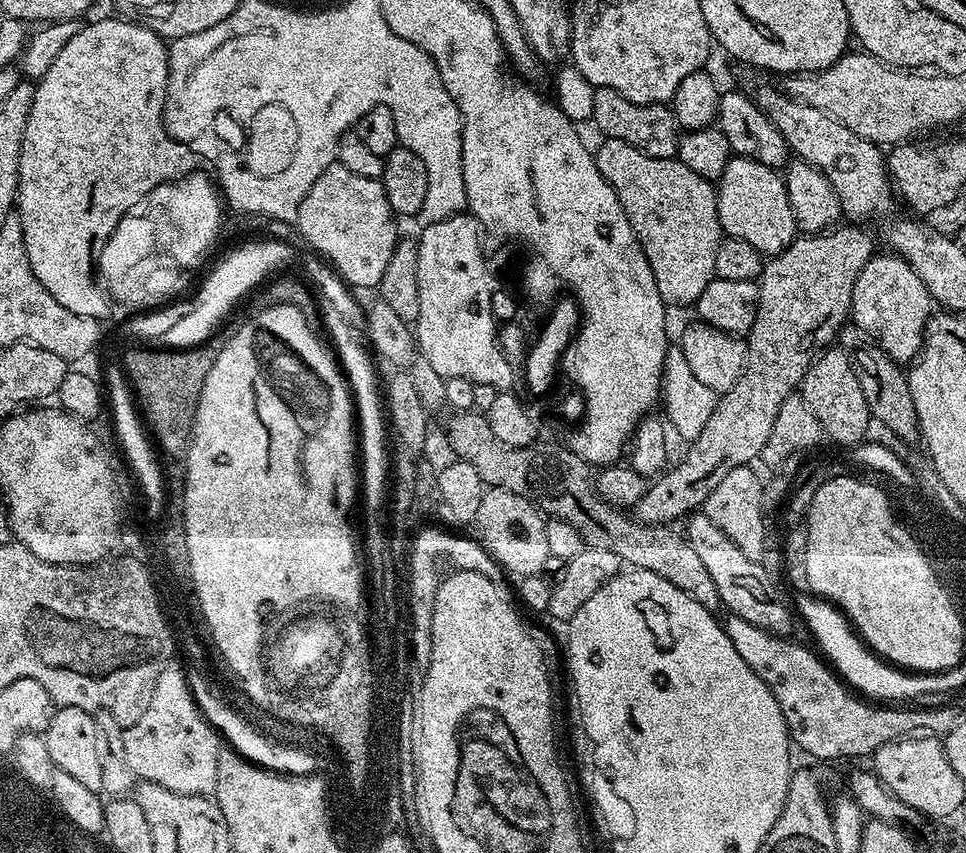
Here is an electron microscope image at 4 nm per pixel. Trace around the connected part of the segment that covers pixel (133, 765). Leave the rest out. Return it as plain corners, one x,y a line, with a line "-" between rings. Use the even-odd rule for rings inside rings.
176,662
169,663
158,678
158,686
154,686
154,698
150,698
150,706
146,706
146,714
138,718
138,722
123,729
127,761
130,770
141,781
166,786
166,790
174,790
178,794
194,794
195,796
212,796
216,790
218,774
218,754
222,750
222,737
209,724
192,694
189,677

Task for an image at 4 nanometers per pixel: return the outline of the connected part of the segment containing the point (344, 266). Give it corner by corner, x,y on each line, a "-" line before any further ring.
331,164
310,186
310,194
302,198
302,206
298,210
294,227
300,231
300,236
320,256
325,256
327,263
335,269
345,284
353,289
372,288
379,289
382,282
382,273
390,262
390,254
394,254
394,246
398,239
396,233
397,217
394,215
390,202
386,198
386,190
380,180
374,178
361,178
359,174
350,174
346,166

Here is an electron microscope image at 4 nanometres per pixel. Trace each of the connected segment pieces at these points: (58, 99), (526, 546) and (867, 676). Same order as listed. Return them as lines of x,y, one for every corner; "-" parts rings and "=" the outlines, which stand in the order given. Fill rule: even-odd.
96,20
93,24
85,23
66,42
66,46
54,58
54,66
46,70
46,74
36,84
34,106
30,106
30,118
26,122
26,134
22,138
22,154
20,155
20,186
18,189
18,215
22,222
22,234
26,238
26,254
30,258
30,270
34,270
34,278
66,306
66,310
74,310
74,314
82,314
86,318
107,321
110,300
98,283
98,257
102,246
114,234
118,222
130,210
130,206
138,206
144,196
149,196
159,184
171,184
197,171
198,152
195,147
185,141
175,140
164,125
164,99
168,93
168,49
163,36
154,34
141,24
131,24
129,20
=
488,488
482,494
482,503
478,506
478,514
474,514
475,539
492,555
493,560
513,577
539,576
544,572
548,547
546,546
546,520
539,508
532,501
518,494
510,494
510,490
=
800,592
796,596
795,611
805,620
819,646
817,649
821,651
837,675
861,697
871,698
876,702
904,702
911,692
916,692
923,686
925,680
923,675
909,674
877,656
860,639
848,618
836,605
810,592

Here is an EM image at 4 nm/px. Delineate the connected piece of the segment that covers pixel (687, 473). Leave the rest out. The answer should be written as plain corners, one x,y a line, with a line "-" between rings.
845,226
833,227
827,232
820,233
819,236
797,235
796,239
792,241
791,246
789,246
787,250
775,253
775,255
765,263
764,272
760,275
758,281
760,286
760,301
758,302
756,317
754,318
754,326
746,337
748,346
748,365
742,374
742,378
738,378
736,385
717,399
716,409
710,414
706,426
702,426
702,434
698,434
698,438
687,445
688,457
686,457
685,460
678,461
676,468
675,464
669,467
655,483
648,487
646,494
642,494
642,498
638,498
638,502
634,509
635,519
641,520
643,524
663,524
665,526
675,525
677,523
675,520
681,519
680,521
683,521
689,514
703,509
706,498
710,498
710,494
714,494
714,486
718,486
718,482
722,482
722,478
726,478
726,474
730,474
730,470
751,465
753,463
752,459
754,459
755,456
757,459
757,457
763,453
764,447
766,446
766,438
770,438
770,430
774,426
774,418
778,418
778,410
782,410
782,402
786,402
786,398
793,395
793,393
799,389
800,384
804,380
804,375
806,375
808,368
812,365
813,359
819,356
825,348
829,347
829,345
839,337
841,328
849,323
850,313
852,311
854,282
858,282
858,274
862,270
862,266
866,266
866,262
874,254
872,236
870,233
863,232
863,230
860,229
863,227
860,226
848,226
852,228
844,227

